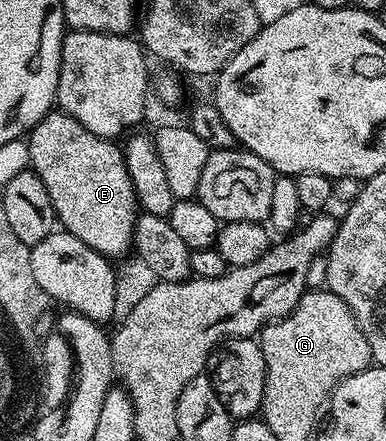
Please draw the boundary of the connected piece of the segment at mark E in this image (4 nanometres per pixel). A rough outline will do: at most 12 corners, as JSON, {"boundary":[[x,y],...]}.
{"boundary":[[59,108],[30,131],[57,223],[109,260],[138,207],[123,149]]}

